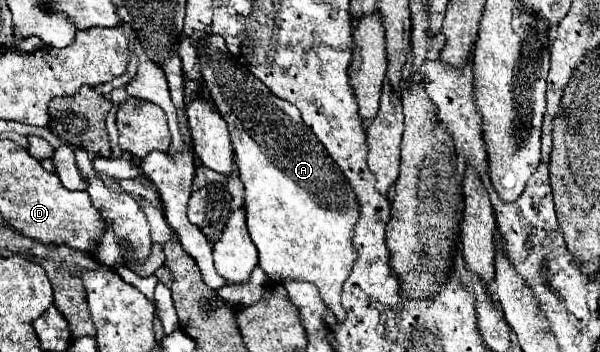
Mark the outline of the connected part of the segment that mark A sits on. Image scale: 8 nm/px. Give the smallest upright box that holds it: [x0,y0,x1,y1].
[196,34,358,320]

